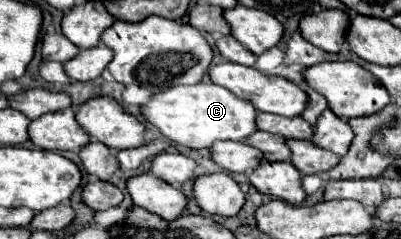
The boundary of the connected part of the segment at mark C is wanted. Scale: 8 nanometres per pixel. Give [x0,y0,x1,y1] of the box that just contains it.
[141,82,259,148]

